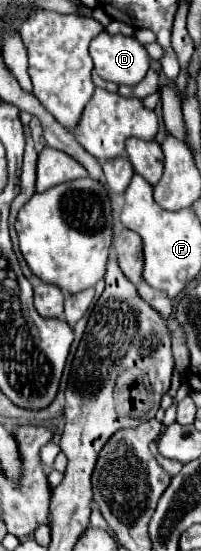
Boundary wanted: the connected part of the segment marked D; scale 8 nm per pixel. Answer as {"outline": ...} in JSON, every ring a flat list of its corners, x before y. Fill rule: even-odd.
{"outline":[[101,31,89,47,95,71,117,85,137,85,149,71,149,55,135,37]]}

